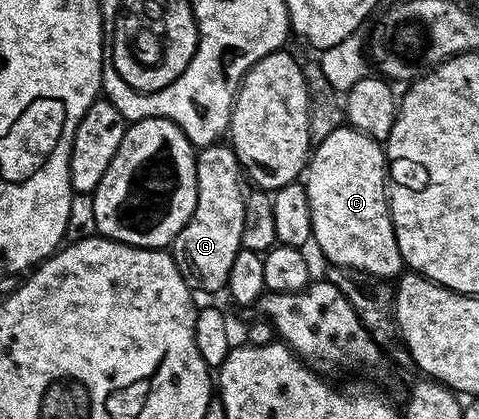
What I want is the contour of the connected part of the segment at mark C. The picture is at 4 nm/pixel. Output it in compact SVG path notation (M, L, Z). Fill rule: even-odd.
M339 127L337 133L329 133L325 141L314 144L305 168L305 186L311 210L311 237L328 264L384 281L394 280L404 270L401 249L397 249L397 237L391 224L387 161L380 144L352 127Z

